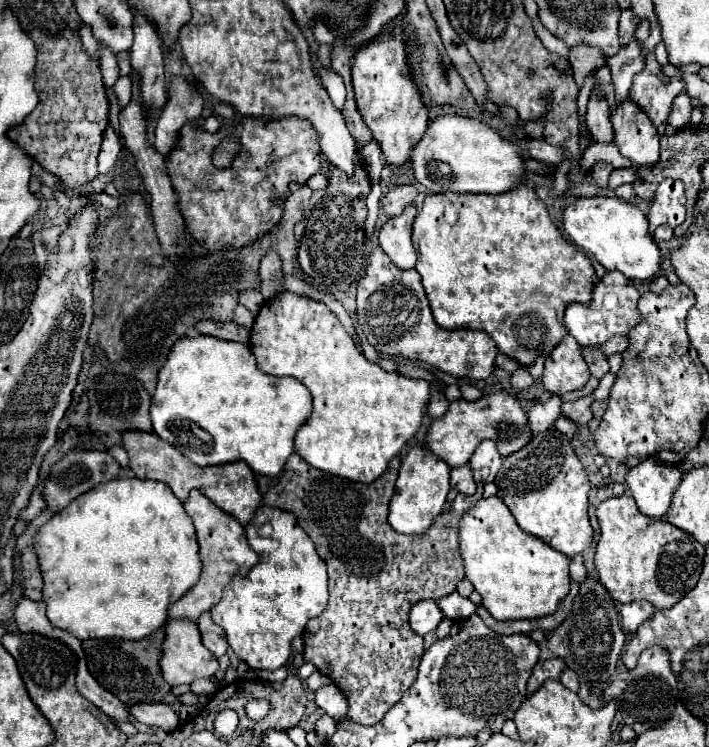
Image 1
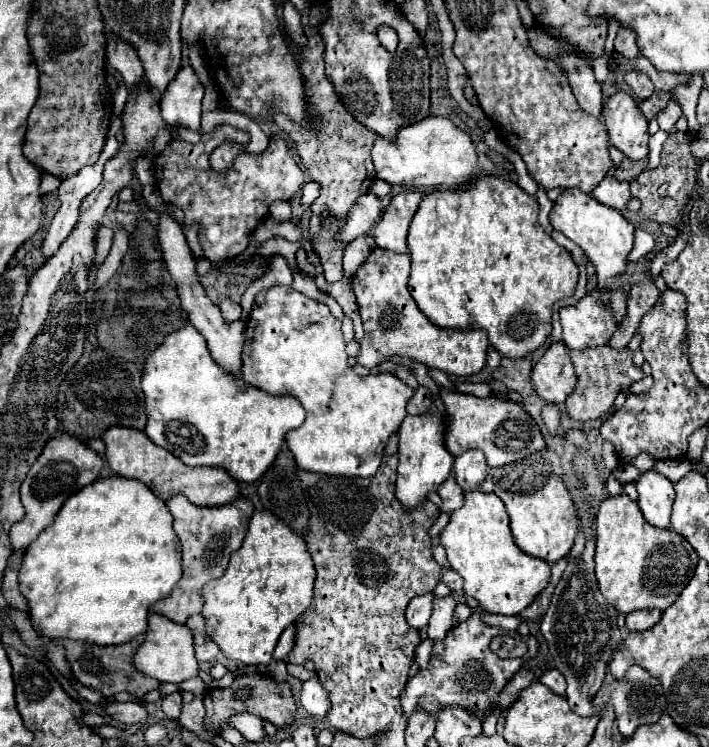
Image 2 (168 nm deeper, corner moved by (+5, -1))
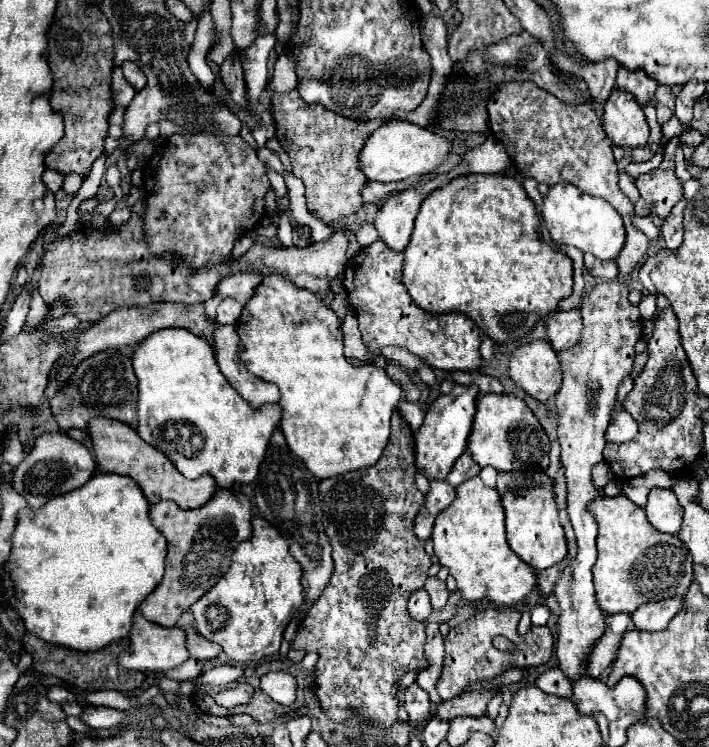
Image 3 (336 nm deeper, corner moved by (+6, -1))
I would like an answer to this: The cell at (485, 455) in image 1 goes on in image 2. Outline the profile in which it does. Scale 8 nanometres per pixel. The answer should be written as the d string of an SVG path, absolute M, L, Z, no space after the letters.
M467 450L465 454L455 458L453 472L463 490L477 490L489 476L485 454L481 450Z

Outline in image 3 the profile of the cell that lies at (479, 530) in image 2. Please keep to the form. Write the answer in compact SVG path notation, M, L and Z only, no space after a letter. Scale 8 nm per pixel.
M480 476L462 482L456 488L456 500L436 516L432 544L434 556L456 578L458 592L466 600L488 598L496 606L514 606L536 586L532 568L524 566L506 542L504 510L498 492L488 488Z

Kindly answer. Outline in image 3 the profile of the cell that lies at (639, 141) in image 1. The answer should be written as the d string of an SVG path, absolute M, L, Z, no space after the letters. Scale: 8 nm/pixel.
M614 88L604 104L602 126L612 144L640 148L648 142L648 124L642 106L626 90Z

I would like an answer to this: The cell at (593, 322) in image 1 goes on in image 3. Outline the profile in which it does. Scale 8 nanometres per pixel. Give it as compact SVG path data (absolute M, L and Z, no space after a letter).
M568 310L568 312L554 312L546 320L546 334L550 346L560 352L568 350L578 344L582 332L582 318L580 310Z

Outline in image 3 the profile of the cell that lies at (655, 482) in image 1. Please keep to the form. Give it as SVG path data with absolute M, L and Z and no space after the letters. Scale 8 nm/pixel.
M652 488L644 510L656 530L666 534L678 534L682 526L682 506L672 490Z

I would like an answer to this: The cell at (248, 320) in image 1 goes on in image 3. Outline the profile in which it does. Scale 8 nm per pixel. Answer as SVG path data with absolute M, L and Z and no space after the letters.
M234 298L222 300L220 306L218 306L218 310L216 310L218 322L220 324L236 324L238 318L240 318L240 310L242 310L242 304L236 302Z

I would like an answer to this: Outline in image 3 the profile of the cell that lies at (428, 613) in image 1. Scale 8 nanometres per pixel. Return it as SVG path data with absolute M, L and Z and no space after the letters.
M416 590L410 594L410 600L408 600L408 610L412 614L412 618L420 620L420 622L426 622L430 612L432 612L432 606L430 606L430 598L424 590Z

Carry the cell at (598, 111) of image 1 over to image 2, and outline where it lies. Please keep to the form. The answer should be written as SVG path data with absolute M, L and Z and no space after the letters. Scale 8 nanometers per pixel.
M569 54L563 58L557 58L559 66L567 70L569 84L573 86L573 94L581 106L583 112L591 116L601 116L601 86L597 84L593 70L589 64L585 64L579 56Z

